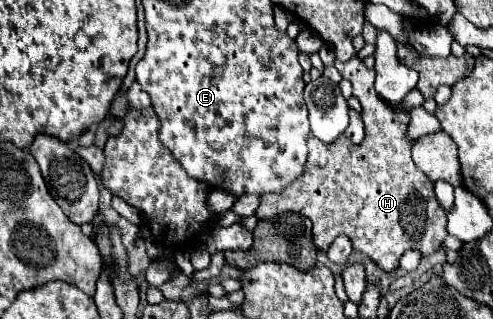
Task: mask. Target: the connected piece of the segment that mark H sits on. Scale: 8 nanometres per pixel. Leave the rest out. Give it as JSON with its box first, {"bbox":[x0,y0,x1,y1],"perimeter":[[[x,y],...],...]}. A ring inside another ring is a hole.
{"bbox":[255,56,447,272],"perimeter":[[[357,56],[349,62],[335,60],[335,68],[343,78],[347,78],[353,84],[353,96],[363,106],[363,122],[367,128],[367,136],[361,144],[353,144],[347,136],[339,136],[335,144],[321,144],[315,136],[309,136],[309,166],[305,166],[305,176],[299,176],[285,192],[281,194],[269,194],[261,196],[261,204],[255,210],[255,216],[259,220],[273,218],[283,212],[297,212],[311,220],[313,224],[313,242],[319,250],[327,250],[329,244],[335,240],[335,236],[345,234],[353,250],[365,252],[383,272],[391,272],[397,268],[399,258],[407,250],[419,250],[421,256],[431,256],[437,252],[447,236],[445,230],[445,210],[441,204],[437,204],[433,182],[417,170],[417,166],[411,160],[411,140],[405,138],[409,114],[397,114],[389,104],[385,104],[373,86],[375,72],[369,70]]]}

